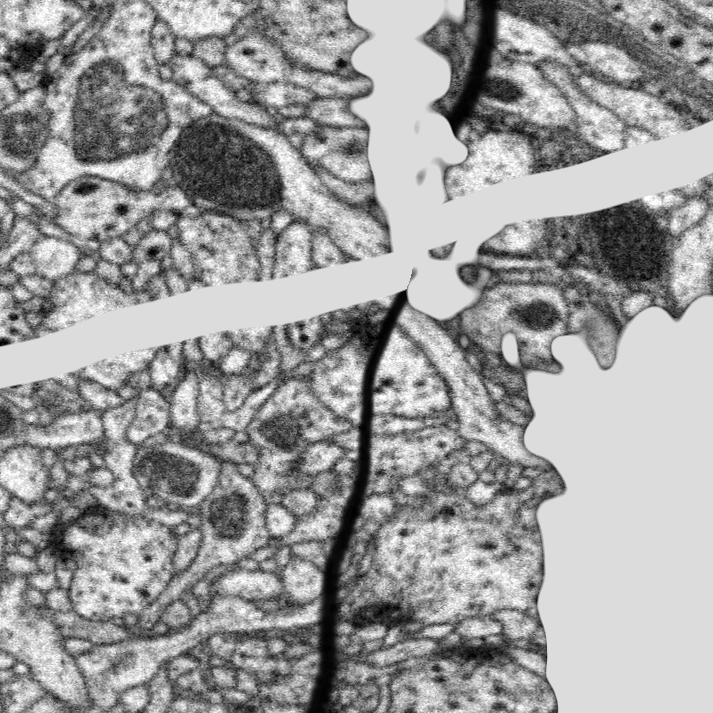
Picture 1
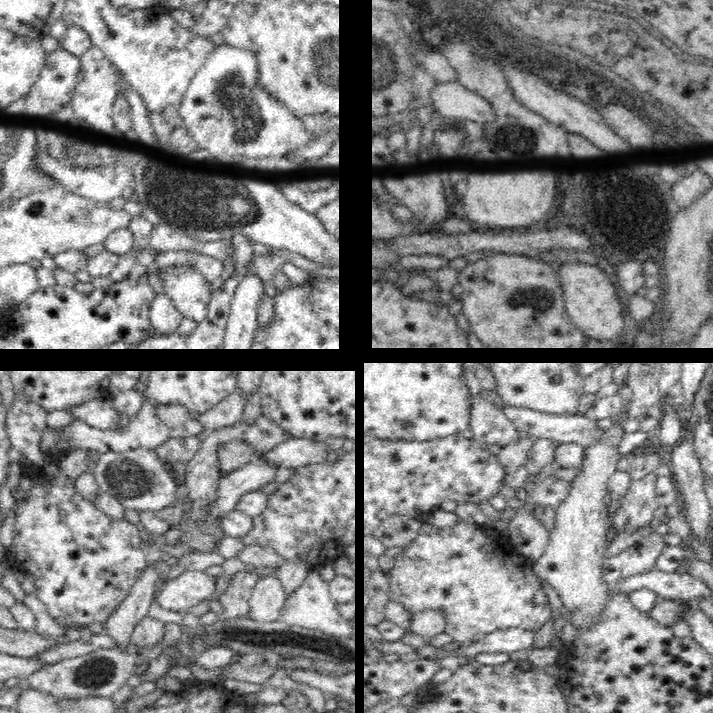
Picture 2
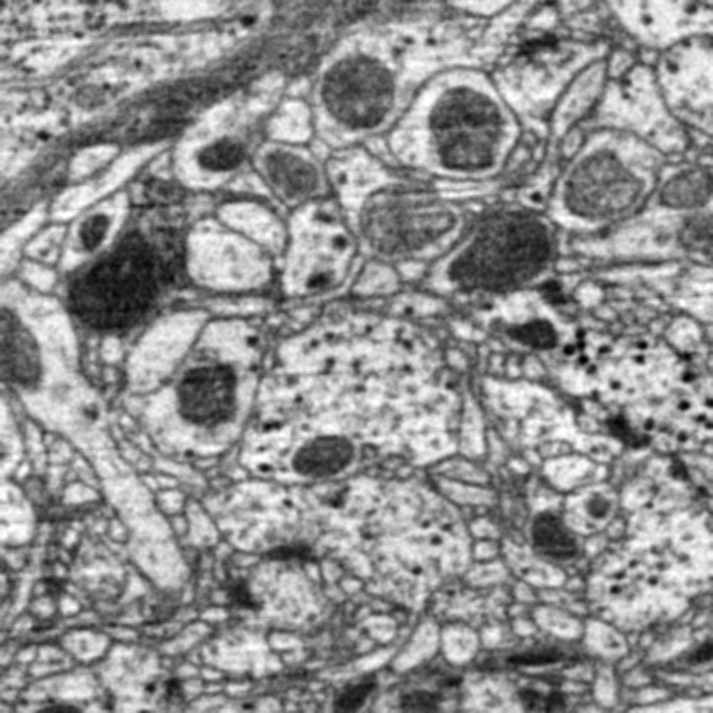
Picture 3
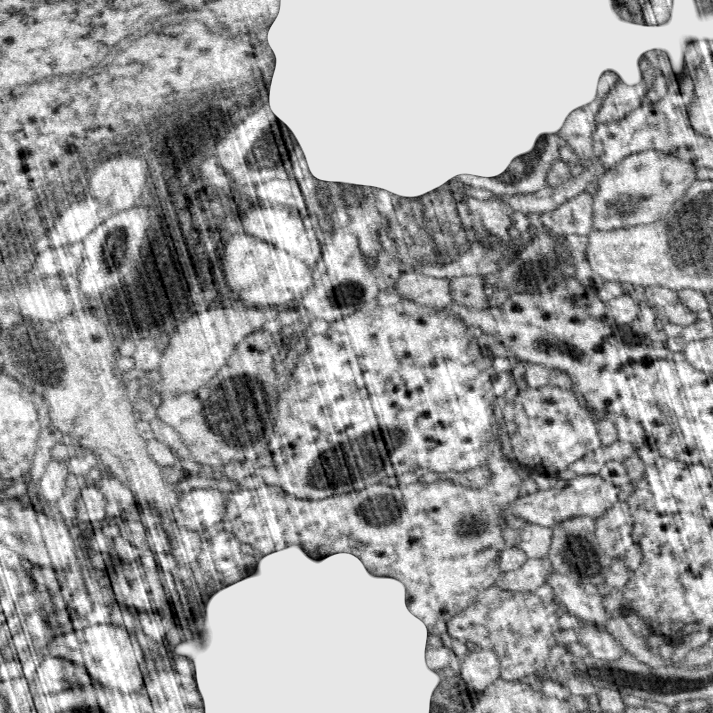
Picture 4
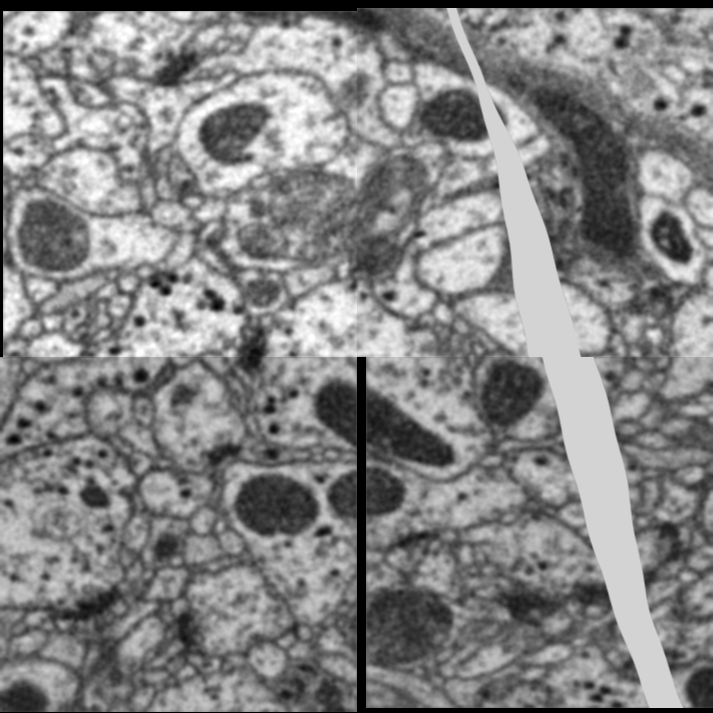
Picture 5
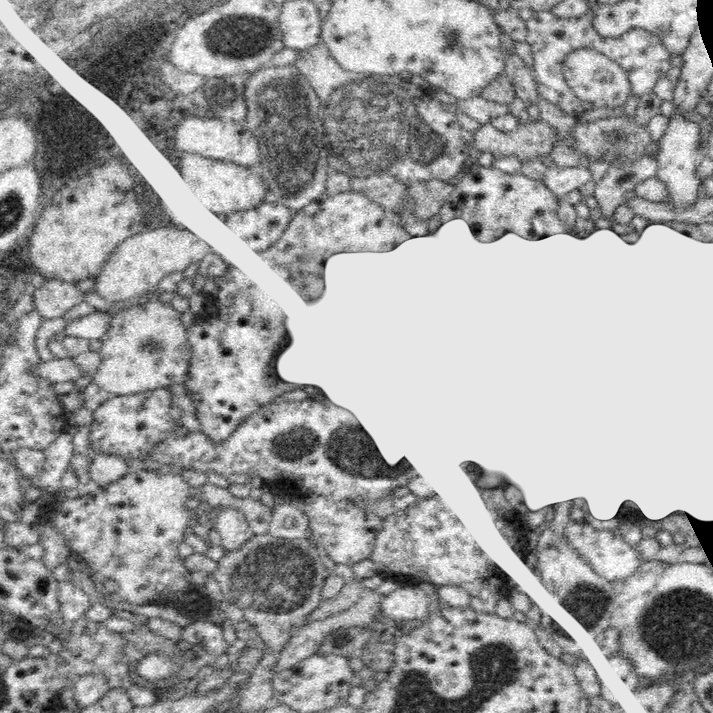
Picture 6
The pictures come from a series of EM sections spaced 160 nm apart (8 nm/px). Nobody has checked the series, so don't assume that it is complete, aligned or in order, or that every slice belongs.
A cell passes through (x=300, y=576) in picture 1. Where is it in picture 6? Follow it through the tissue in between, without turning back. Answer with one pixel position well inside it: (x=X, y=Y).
(x=408, y=603)

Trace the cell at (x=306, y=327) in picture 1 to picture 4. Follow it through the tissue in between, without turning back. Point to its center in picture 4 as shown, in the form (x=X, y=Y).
(x=428, y=550)

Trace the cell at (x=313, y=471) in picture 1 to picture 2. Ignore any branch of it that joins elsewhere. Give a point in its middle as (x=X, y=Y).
(x=251, y=477)

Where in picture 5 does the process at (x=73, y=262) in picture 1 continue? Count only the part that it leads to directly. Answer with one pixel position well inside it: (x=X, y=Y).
(x=49, y=354)

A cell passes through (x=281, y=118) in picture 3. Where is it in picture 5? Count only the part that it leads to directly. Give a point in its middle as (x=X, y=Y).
(x=398, y=103)

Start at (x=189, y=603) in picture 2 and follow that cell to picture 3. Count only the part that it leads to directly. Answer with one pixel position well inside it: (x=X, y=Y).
(x=566, y=627)

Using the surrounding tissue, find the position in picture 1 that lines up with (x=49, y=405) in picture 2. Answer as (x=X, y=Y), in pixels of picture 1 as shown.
(x=75, y=401)

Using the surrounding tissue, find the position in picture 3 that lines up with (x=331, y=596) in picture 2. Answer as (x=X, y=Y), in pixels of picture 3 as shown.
(x=386, y=623)

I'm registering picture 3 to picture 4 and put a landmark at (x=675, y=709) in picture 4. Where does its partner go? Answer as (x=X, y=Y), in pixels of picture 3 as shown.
(x=659, y=695)

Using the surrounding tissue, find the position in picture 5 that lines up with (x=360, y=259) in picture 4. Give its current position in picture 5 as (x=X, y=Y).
(x=385, y=244)

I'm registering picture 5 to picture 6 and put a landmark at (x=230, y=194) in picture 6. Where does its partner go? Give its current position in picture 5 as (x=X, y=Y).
(x=432, y=278)

